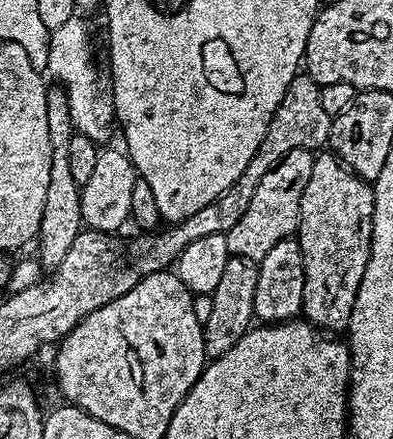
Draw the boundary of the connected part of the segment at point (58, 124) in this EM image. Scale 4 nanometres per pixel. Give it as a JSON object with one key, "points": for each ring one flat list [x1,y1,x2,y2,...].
{"points":[[50,84,46,88,48,100,48,144,52,144,52,173,48,175,48,192,44,196,44,216,40,216,40,228,36,239,38,258,46,272,53,272,72,248,72,240,83,230,80,196,82,187,76,184,68,165,68,144,72,141,75,128,72,124,72,110,68,108,66,90,60,85]]}

